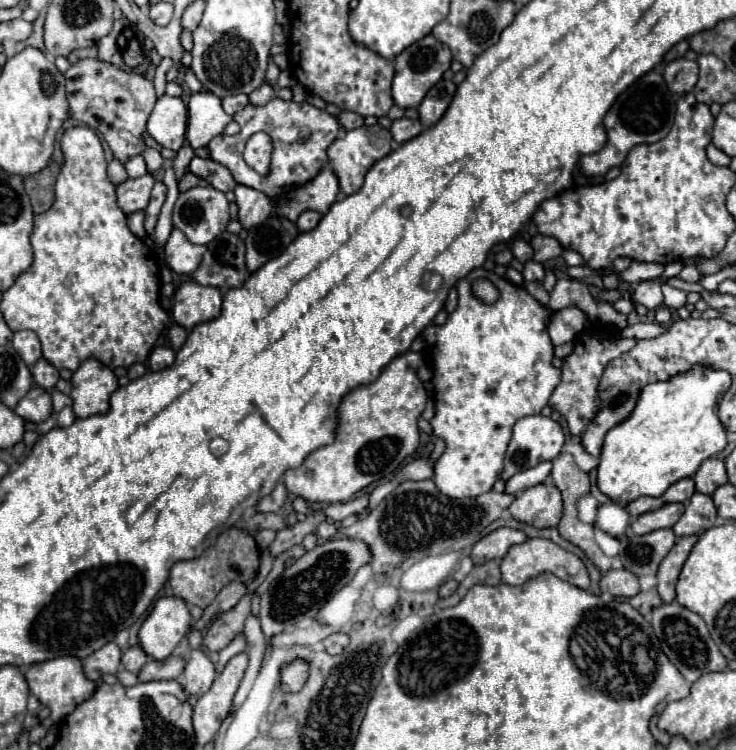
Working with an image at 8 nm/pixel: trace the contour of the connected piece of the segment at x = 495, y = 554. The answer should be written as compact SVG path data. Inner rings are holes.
M498 528L474 544L472 560L474 564L484 564L488 560L500 560L510 550L510 546L522 544L524 540L526 540L526 534L520 530Z

